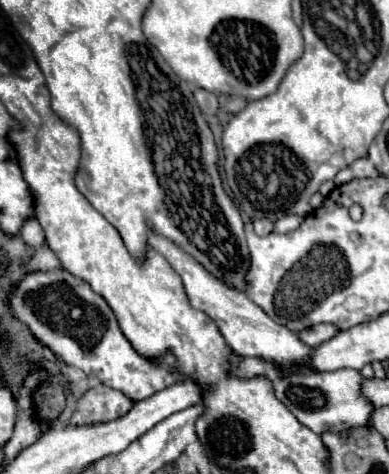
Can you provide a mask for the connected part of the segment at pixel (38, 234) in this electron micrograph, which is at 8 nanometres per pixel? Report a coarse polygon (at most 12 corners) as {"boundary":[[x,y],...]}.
{"boundary":[[35,218],[21,228],[27,246],[39,248],[45,244],[43,228]]}

